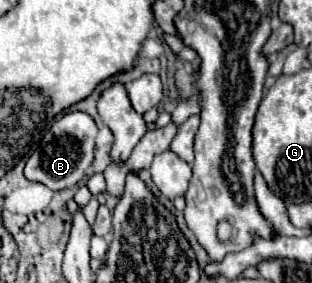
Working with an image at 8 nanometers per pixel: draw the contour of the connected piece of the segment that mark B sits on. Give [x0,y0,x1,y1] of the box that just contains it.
[25,112,97,190]

